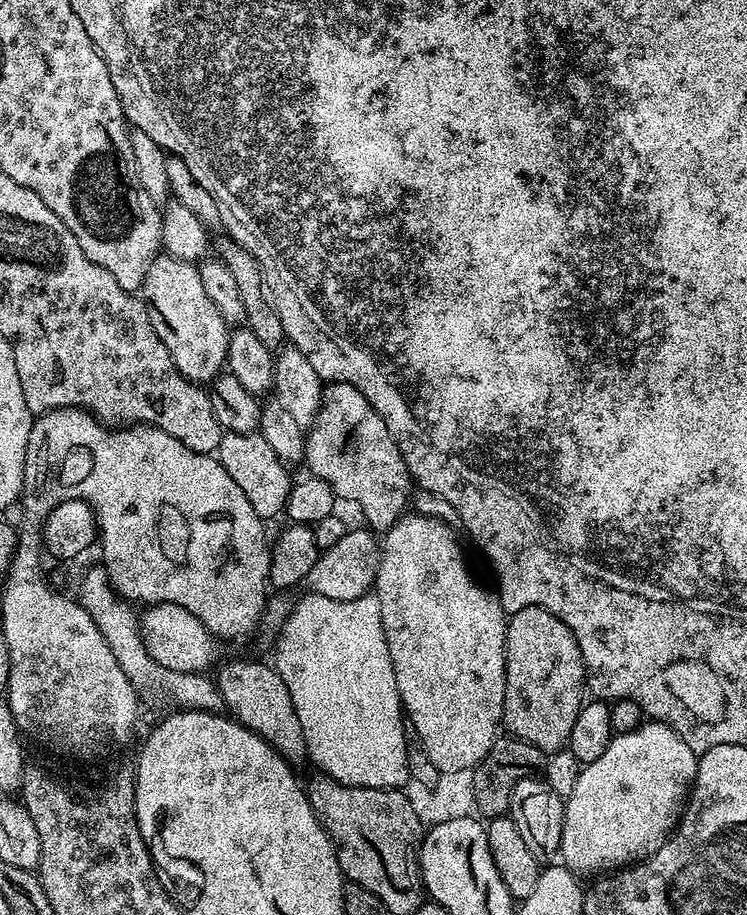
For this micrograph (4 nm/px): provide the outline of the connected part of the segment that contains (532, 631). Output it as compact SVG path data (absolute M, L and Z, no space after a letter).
M530 606L526 610L518 610L507 617L508 629L506 630L506 642L504 643L504 665L506 666L506 694L504 695L503 727L507 735L516 736L522 742L530 742L530 746L538 746L546 754L561 751L567 745L570 738L570 730L574 730L574 714L579 714L581 705L586 700L586 673L584 671L584 659L582 650L578 650L578 642L572 644L544 644L544 636L568 636L570 630L554 614L542 610L538 606Z

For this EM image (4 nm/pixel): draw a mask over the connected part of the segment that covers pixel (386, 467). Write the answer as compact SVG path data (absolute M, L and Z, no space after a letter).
M329 383L320 397L320 412L311 428L307 429L304 441L303 463L308 464L307 471L313 476L322 478L332 488L341 501L349 500L360 507L369 529L383 534L398 522L400 517L409 511L414 481L408 472L406 462L382 418L370 406L368 399L354 386L349 384Z

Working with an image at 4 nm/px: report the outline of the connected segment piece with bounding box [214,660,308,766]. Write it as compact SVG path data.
M232 660L229 664L219 665L220 673L214 676L217 689L224 699L224 707L239 722L248 727L251 732L259 734L283 760L293 766L299 766L308 760L306 738L302 734L302 722L298 722L298 714L294 710L294 702L290 698L290 690L286 690L286 682L277 674L275 667L259 664L256 660Z

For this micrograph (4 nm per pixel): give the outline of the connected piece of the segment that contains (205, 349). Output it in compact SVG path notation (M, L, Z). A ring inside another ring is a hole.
M167 254L157 256L144 279L142 299L148 305L148 317L158 334L158 338L162 338L166 350L170 350L170 358L174 358L174 366L178 366L182 375L192 383L201 386L216 380L228 359L230 328L229 325L225 324L222 314L218 314L214 302L210 302L210 297L207 296L206 289L202 286L199 267L196 264L182 262Z

